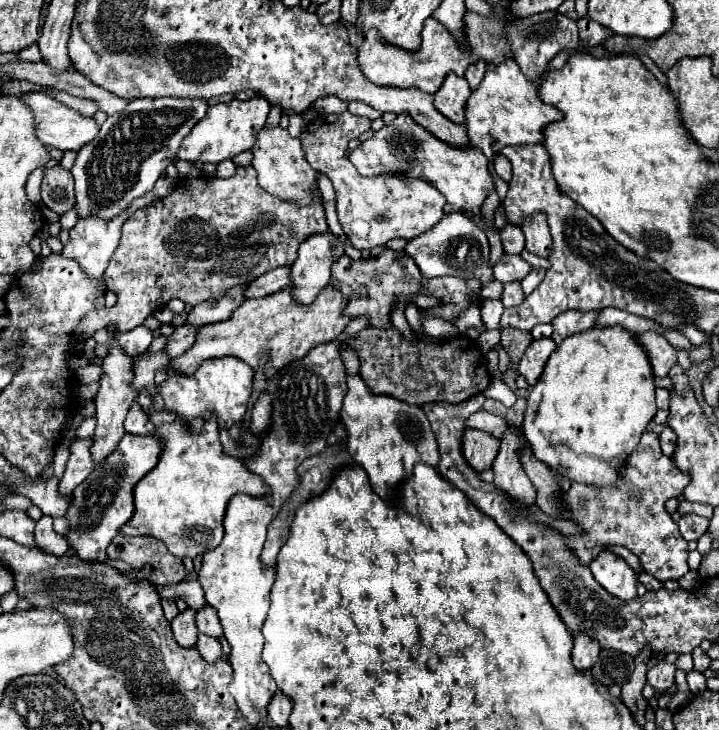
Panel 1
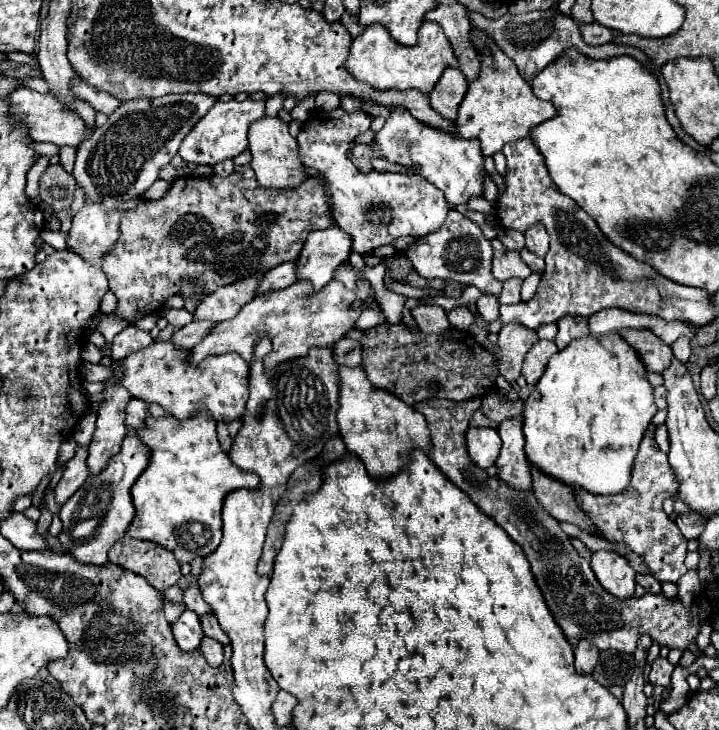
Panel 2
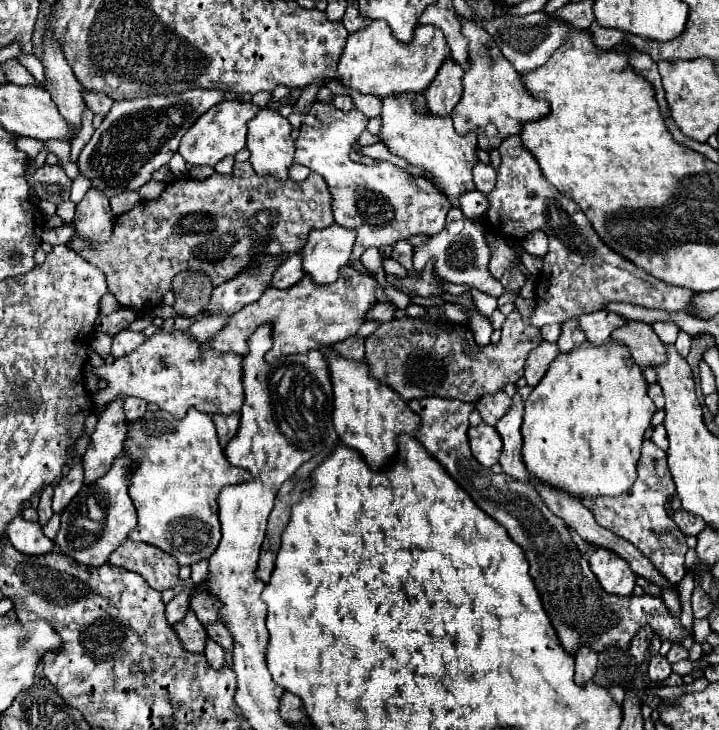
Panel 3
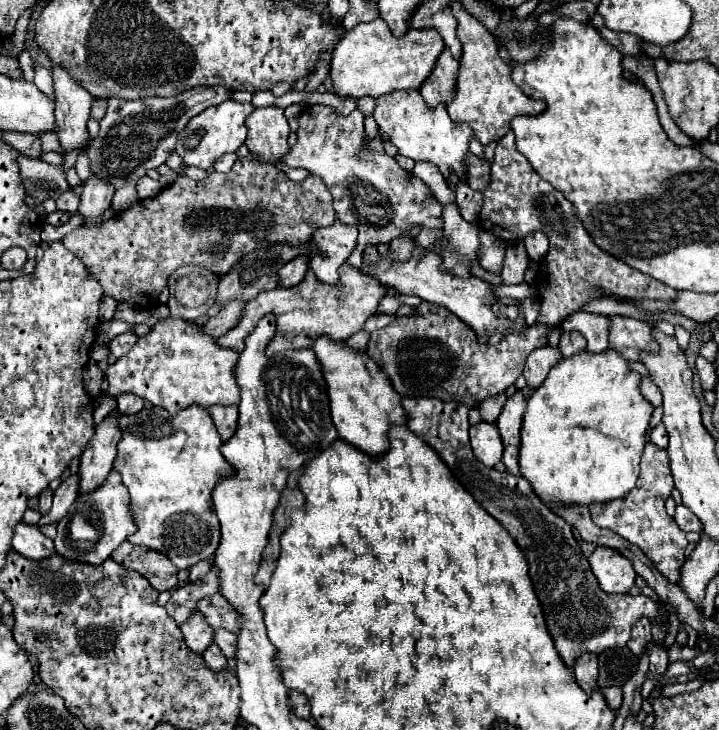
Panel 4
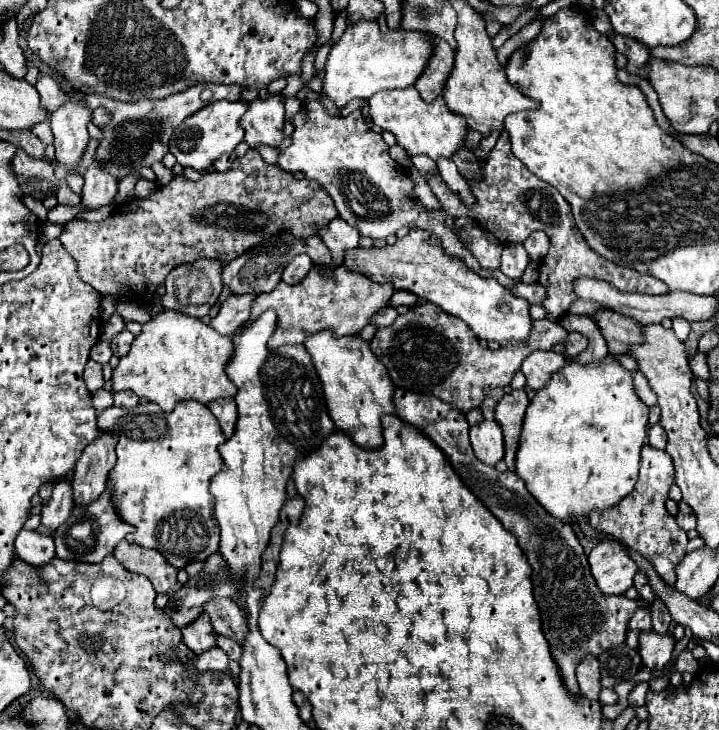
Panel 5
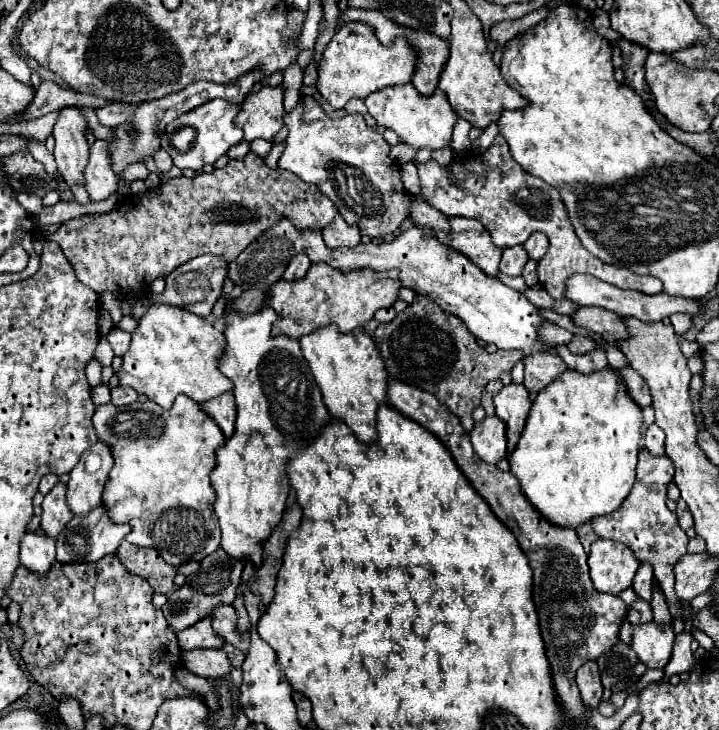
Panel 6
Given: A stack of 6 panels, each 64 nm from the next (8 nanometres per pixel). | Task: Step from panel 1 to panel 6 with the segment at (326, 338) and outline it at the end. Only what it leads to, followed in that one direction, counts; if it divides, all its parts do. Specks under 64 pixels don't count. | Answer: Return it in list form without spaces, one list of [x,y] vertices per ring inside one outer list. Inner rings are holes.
[[[320,262],[312,264],[306,278],[302,280],[278,280],[276,284],[272,284],[268,298],[260,308],[274,308],[278,314],[278,320],[274,322],[273,336],[284,334],[292,340],[300,340],[302,336],[328,324],[338,326],[338,330],[346,334],[356,328],[362,328],[368,320],[372,320],[376,310],[390,308],[398,300],[398,276],[398,270],[374,272],[362,269],[340,272]]]

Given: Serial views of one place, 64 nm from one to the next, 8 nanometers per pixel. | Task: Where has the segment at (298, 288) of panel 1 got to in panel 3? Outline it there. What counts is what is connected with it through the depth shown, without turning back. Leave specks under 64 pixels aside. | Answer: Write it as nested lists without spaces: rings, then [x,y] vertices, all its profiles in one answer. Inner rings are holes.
[[[332,224],[330,228],[324,228],[324,230],[312,230],[310,236],[308,236],[308,242],[306,242],[306,246],[302,248],[302,254],[300,254],[304,274],[310,274],[316,284],[336,282],[338,276],[340,276],[340,268],[350,264],[348,260],[350,260],[350,252],[352,252],[352,246],[354,246],[354,238],[356,238],[356,232],[340,228],[338,224]]]

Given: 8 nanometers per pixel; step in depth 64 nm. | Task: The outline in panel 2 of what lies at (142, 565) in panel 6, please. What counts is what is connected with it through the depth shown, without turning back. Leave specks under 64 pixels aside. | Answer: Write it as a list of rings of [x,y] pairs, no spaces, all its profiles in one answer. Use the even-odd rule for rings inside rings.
[[[130,536],[120,538],[108,552],[112,564],[118,564],[148,580],[150,586],[164,592],[178,584],[182,572],[174,554],[150,540],[136,540]]]

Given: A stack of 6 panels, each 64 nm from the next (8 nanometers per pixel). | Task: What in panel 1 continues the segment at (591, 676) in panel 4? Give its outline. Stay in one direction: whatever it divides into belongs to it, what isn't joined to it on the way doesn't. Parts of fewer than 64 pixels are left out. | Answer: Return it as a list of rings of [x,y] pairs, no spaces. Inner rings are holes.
[[[578,632],[574,636],[574,648],[572,648],[572,662],[578,670],[590,670],[592,664],[598,660],[600,644],[596,638],[590,638],[584,632]]]

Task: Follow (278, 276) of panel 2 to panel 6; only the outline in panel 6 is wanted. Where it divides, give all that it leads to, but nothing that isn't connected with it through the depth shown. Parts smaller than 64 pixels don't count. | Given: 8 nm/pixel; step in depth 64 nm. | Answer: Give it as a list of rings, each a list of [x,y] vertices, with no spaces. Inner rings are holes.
[[[298,254],[298,256],[294,256],[292,262],[288,264],[286,272],[284,272],[284,280],[292,282],[292,280],[300,280],[300,278],[304,278],[306,272],[308,272],[308,268],[310,268],[310,264],[312,264],[312,262],[308,260],[306,254]]]

